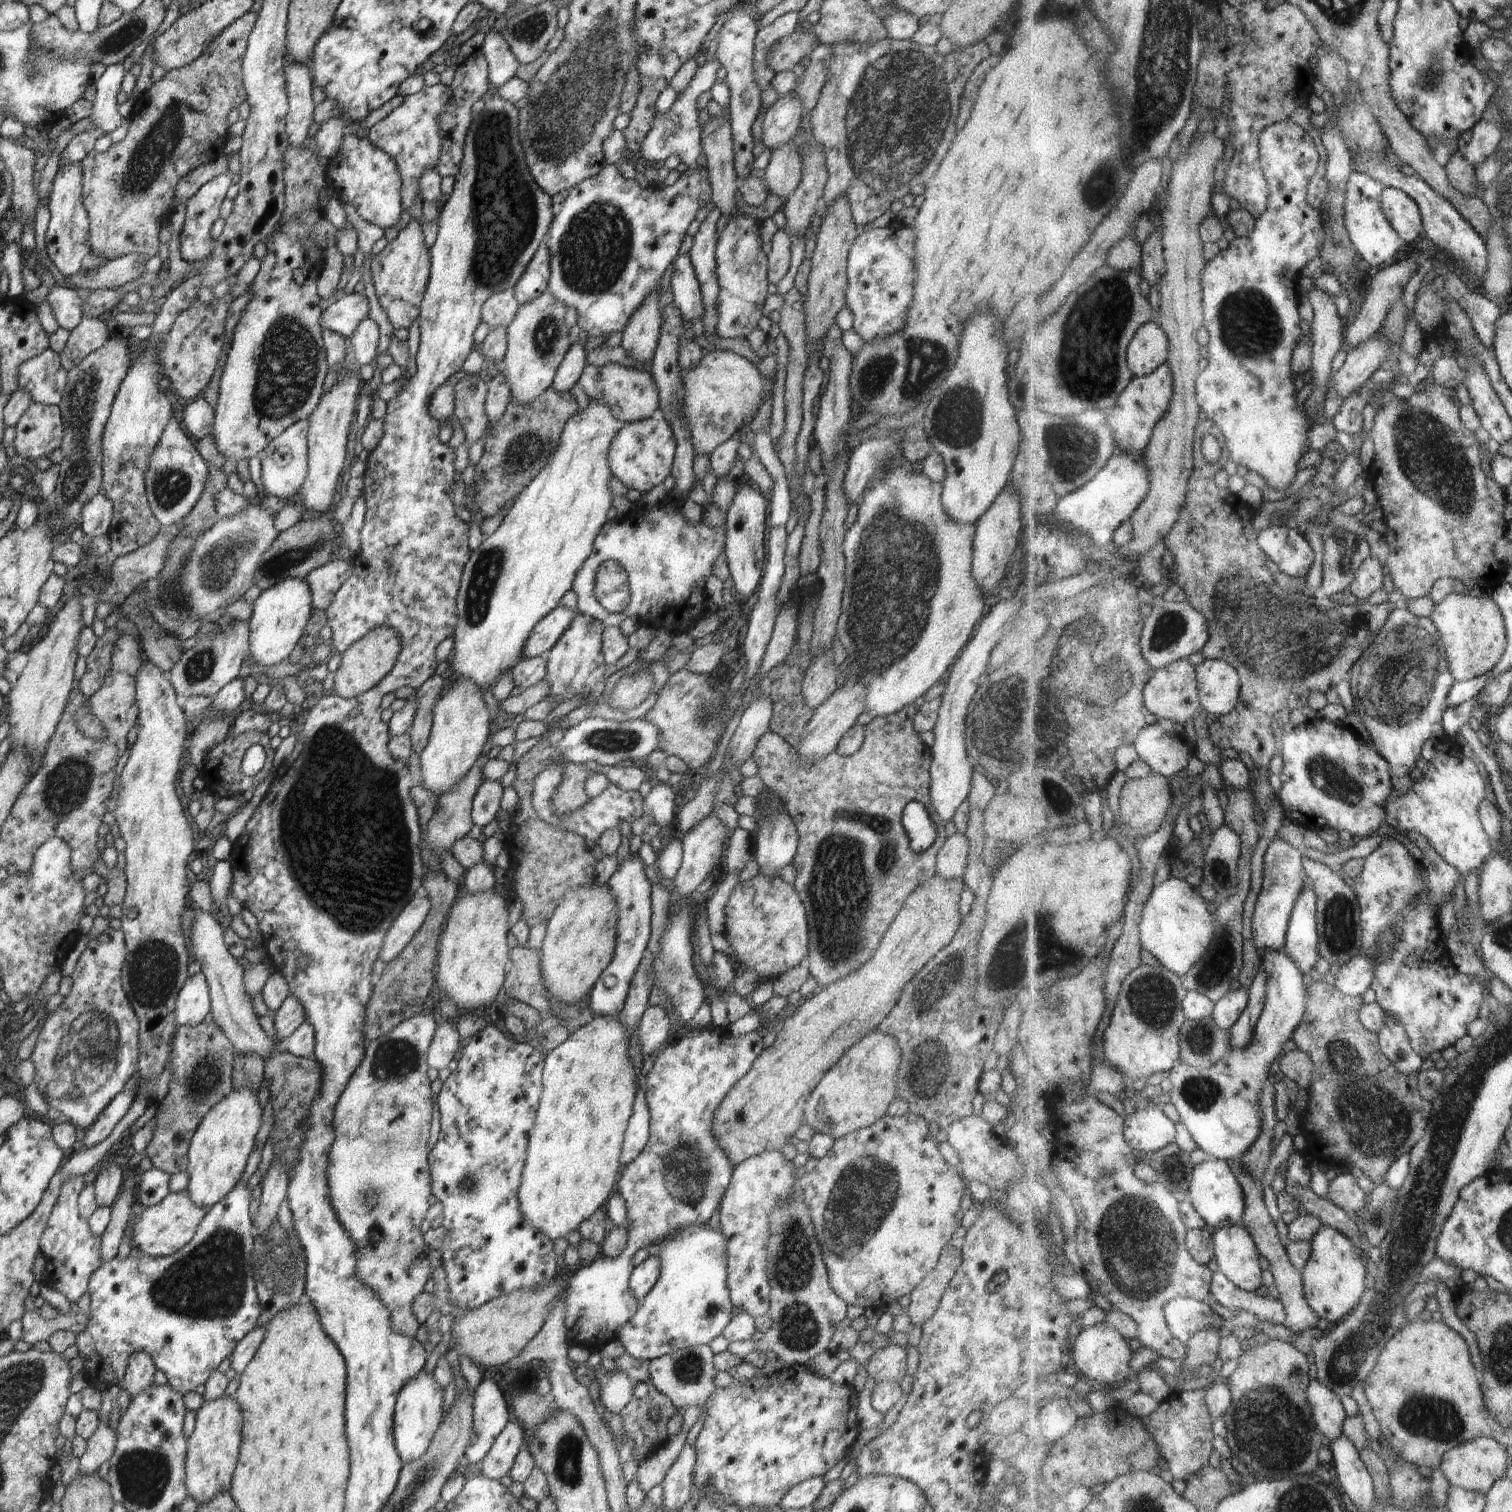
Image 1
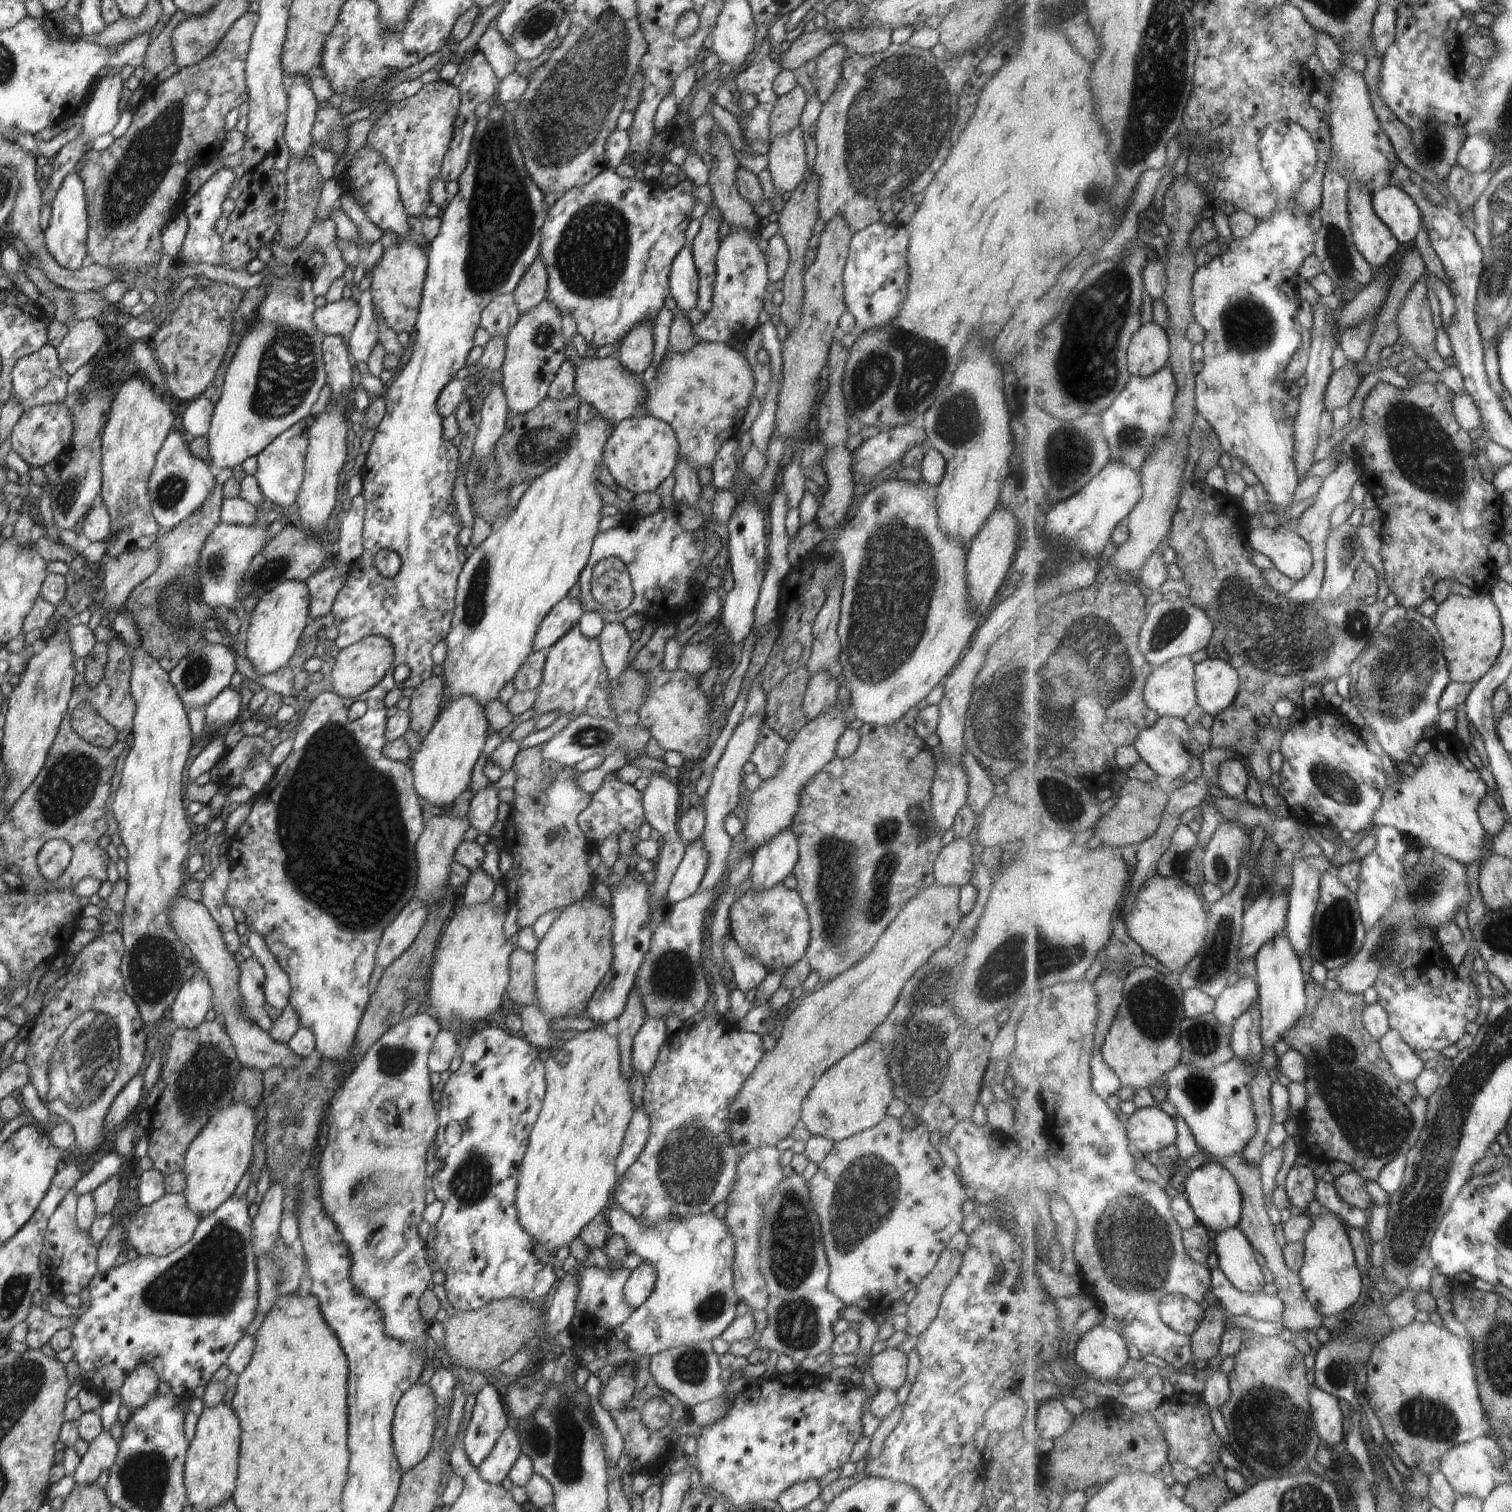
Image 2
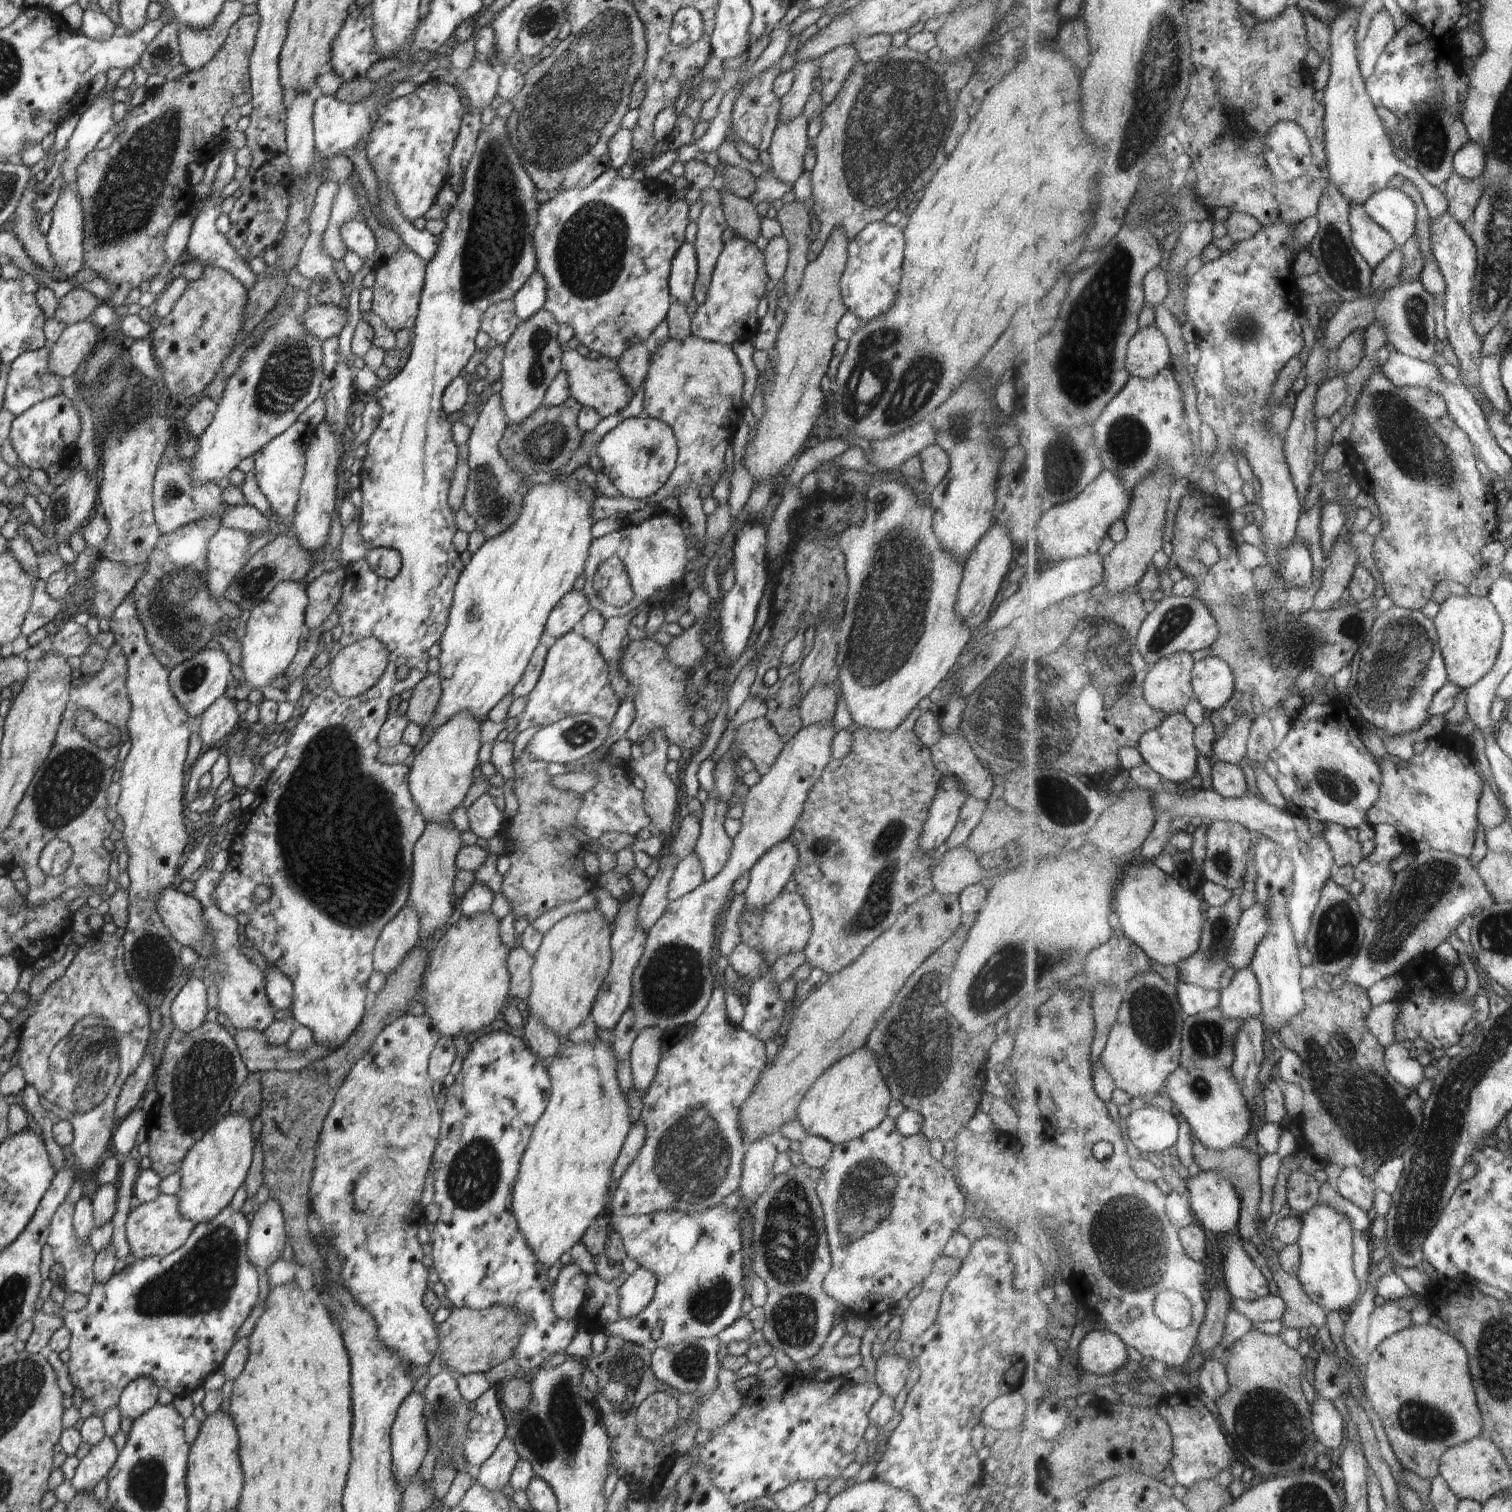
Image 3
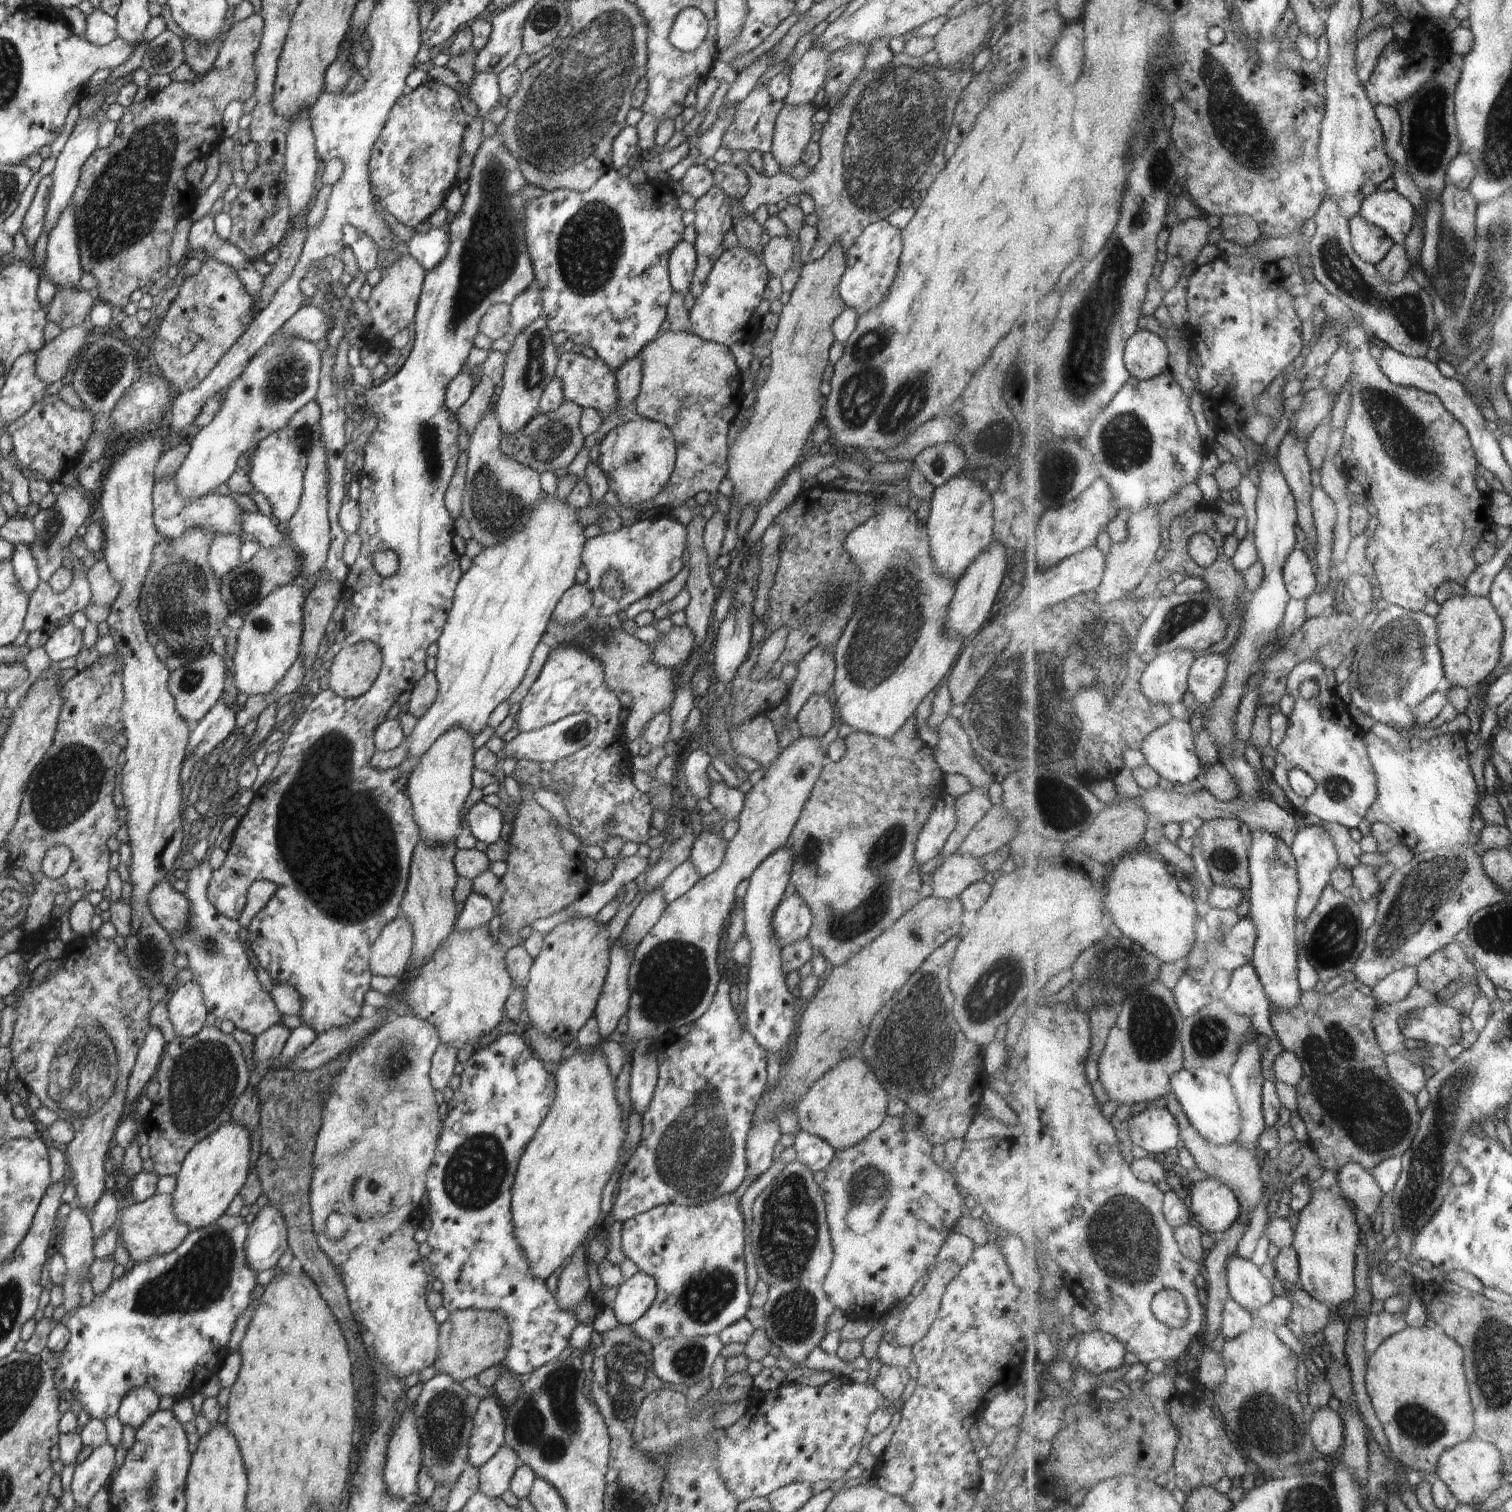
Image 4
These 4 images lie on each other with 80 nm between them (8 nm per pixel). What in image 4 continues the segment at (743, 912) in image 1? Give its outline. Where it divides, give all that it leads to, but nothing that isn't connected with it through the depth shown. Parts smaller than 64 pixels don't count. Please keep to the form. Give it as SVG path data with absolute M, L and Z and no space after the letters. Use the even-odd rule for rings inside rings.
M794 893L782 897L772 917L772 930L777 938L778 946L783 949L789 944L807 938L813 923L813 914L804 899Z

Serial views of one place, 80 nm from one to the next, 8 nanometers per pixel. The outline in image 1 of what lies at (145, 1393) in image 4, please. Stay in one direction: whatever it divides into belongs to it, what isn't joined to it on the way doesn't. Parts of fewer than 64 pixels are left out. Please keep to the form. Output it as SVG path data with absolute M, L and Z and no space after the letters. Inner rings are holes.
M135 1352L128 1359L120 1386L124 1387L130 1396L136 1396L154 1384L154 1372L156 1370L154 1361L147 1352Z

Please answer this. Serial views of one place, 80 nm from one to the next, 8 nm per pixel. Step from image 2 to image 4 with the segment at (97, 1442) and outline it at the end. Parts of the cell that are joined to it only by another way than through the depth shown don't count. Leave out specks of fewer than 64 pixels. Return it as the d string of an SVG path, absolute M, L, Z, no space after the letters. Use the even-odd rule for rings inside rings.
M106 1441L93 1449L91 1455L76 1465L70 1489L76 1505L88 1506L90 1499L107 1484L114 1467L115 1448Z

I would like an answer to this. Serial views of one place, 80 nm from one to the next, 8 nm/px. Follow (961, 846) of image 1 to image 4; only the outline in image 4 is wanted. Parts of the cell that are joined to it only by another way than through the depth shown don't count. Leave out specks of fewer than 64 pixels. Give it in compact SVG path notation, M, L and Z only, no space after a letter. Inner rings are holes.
M956 852L947 856L931 875L933 895L944 900L959 897L965 888L982 881L984 876L986 870L978 859Z

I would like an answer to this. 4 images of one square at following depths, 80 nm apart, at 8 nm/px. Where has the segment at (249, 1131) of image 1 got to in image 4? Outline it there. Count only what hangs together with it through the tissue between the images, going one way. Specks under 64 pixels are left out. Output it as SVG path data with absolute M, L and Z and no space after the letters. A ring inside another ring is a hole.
M234 1120L228 1121L226 1124L221 1124L212 1134L203 1138L182 1161L180 1170L176 1174L177 1185L173 1192L173 1211L176 1218L187 1224L190 1230L207 1227L209 1224L214 1224L220 1216L227 1212L230 1202L242 1190L244 1182L250 1168L250 1144L251 1135L244 1125Z

